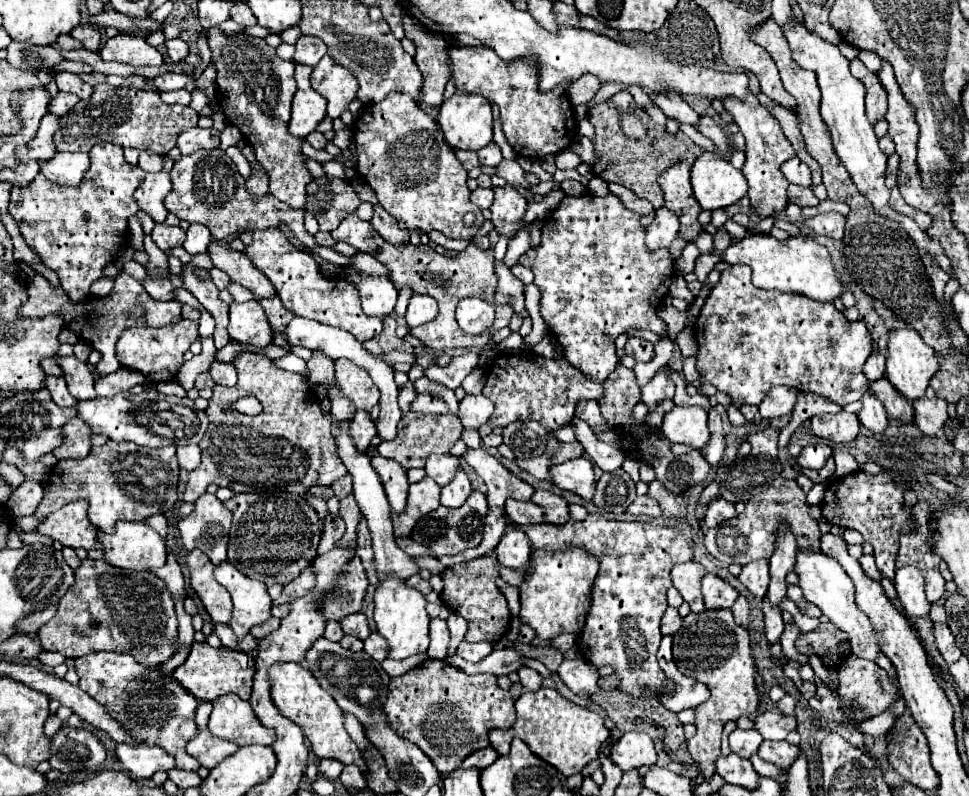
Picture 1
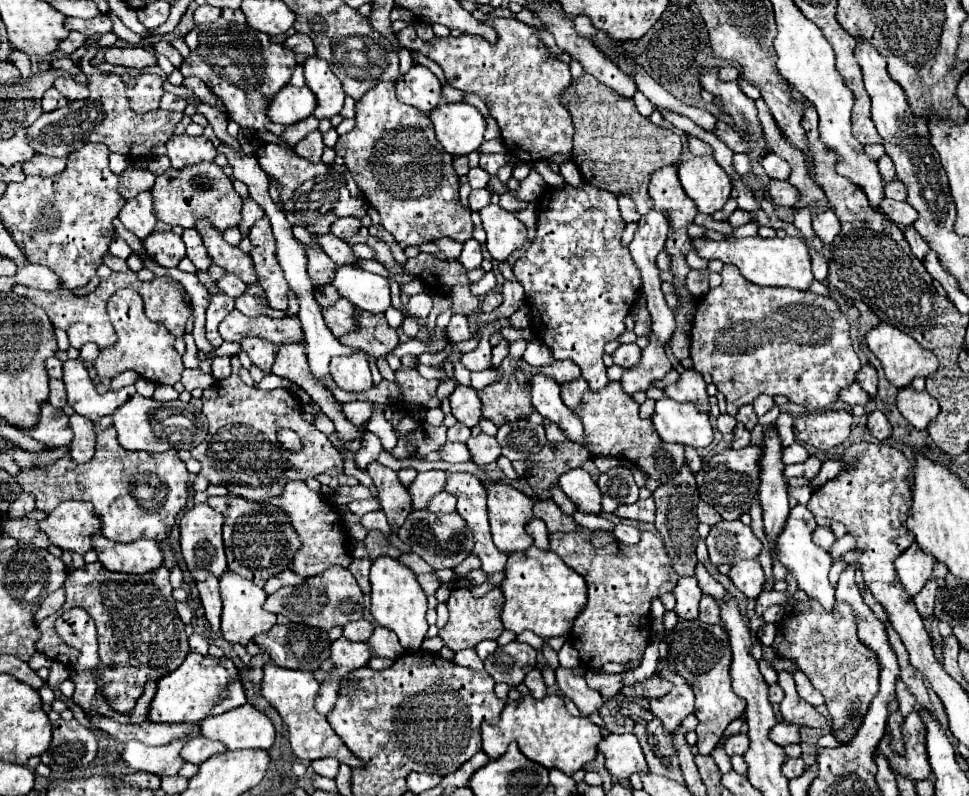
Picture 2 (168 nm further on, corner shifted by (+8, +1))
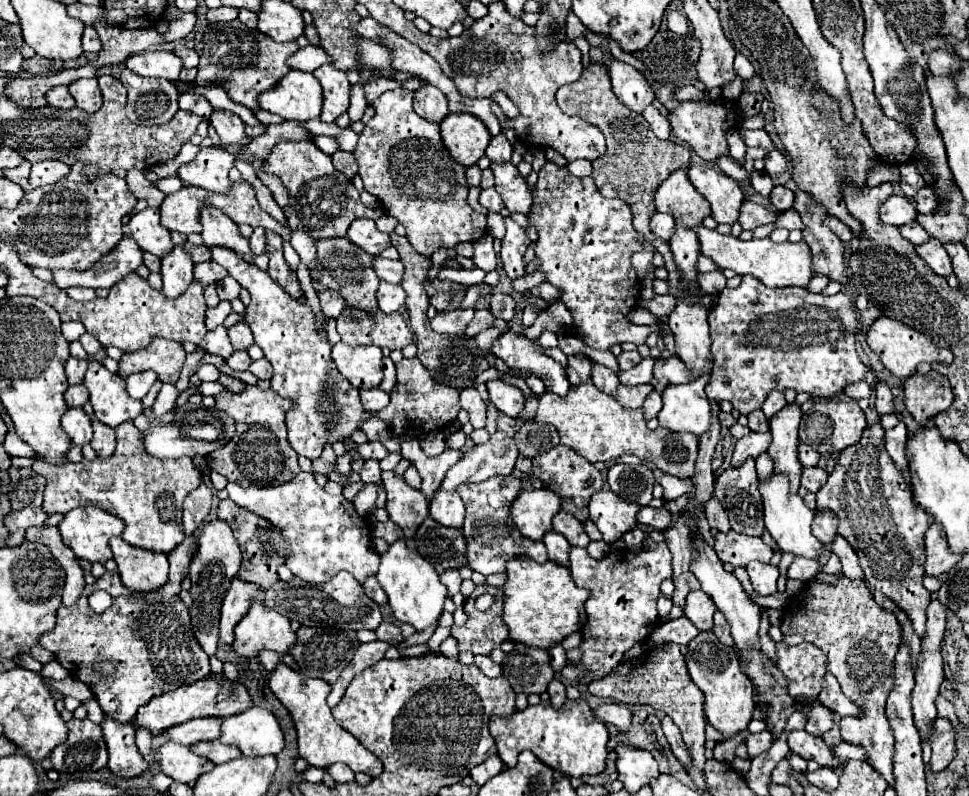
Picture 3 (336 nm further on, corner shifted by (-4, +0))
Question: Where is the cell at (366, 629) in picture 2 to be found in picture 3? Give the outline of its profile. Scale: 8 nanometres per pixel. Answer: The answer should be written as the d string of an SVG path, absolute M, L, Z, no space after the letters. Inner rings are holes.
M382 623L378 629L376 629L376 635L380 641L386 641L390 645L400 645L404 641L402 637L402 631L398 625L392 625L392 623Z

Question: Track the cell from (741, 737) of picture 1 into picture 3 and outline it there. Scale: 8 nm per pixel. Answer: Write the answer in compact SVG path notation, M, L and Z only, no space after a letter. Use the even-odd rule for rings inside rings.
M762 731L762 733L756 733L756 735L748 735L746 737L746 747L748 747L748 755L750 755L750 759L754 759L756 755L760 755L760 753L764 753L766 749L770 749L772 747L772 733L768 733L768 731Z

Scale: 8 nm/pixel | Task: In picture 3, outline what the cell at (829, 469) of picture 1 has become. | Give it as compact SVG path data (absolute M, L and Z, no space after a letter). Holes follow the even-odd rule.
M808 467L808 469L802 469L800 483L802 483L802 487L806 487L808 491L816 493L816 491L824 485L826 477L828 477L828 473L826 473L824 469L820 469L820 467Z

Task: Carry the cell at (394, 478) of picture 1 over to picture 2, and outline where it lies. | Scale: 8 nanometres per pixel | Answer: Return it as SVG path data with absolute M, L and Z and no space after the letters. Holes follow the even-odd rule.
M378 462L368 464L366 472L370 474L370 478L374 480L374 484L378 488L378 500L380 500L384 514L388 516L388 522L402 526L406 516L412 512L412 500L410 500L406 486L402 486L402 482L398 480L398 474L394 470L390 470Z

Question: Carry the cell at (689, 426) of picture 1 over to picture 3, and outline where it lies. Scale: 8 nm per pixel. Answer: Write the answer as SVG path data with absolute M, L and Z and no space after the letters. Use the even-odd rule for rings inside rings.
M702 375L686 385L670 385L664 389L664 407L658 413L662 427L670 431L688 431L702 435L710 429L710 401L704 393L710 375Z

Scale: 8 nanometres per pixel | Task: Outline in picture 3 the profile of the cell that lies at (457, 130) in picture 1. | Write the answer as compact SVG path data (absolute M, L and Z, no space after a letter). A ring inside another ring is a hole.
M450 113L440 123L440 135L450 157L464 167L478 163L490 143L490 133L484 123L468 113Z

